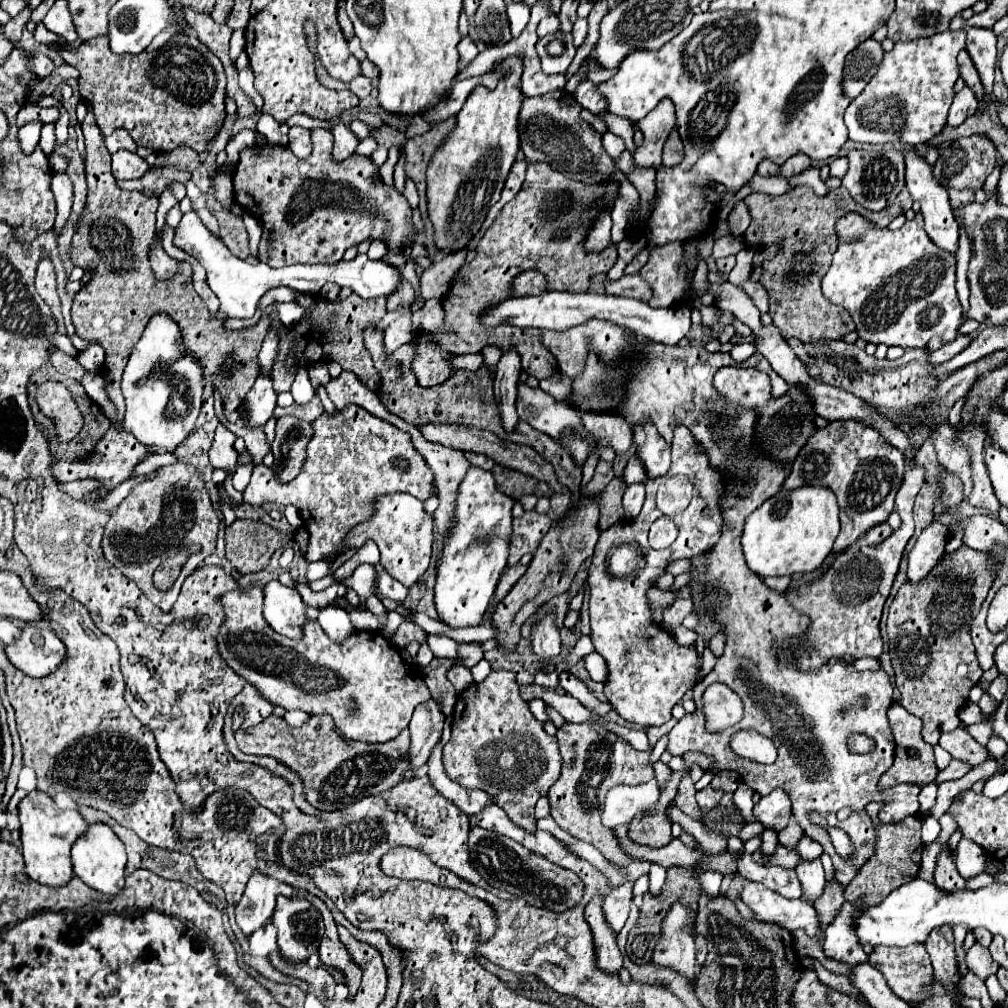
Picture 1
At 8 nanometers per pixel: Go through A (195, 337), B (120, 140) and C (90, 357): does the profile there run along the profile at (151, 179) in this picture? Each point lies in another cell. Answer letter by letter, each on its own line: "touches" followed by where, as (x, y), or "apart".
A: touches (134, 190)
B: apart
C: apart

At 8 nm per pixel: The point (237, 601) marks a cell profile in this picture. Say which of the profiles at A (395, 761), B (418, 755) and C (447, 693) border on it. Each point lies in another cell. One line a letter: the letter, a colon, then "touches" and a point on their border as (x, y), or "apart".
A: touches (351, 739)
B: touches (415, 710)
C: touches (426, 683)

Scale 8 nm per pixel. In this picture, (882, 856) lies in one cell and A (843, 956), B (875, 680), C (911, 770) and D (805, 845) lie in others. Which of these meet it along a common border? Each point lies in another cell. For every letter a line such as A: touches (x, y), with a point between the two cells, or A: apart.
A: touches (854, 902)
B: touches (876, 842)
C: apart
D: apart

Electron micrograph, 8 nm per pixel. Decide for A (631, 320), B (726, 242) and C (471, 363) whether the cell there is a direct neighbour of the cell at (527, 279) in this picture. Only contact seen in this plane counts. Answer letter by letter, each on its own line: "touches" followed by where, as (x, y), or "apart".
A: touches (529, 295)
B: apart
C: apart

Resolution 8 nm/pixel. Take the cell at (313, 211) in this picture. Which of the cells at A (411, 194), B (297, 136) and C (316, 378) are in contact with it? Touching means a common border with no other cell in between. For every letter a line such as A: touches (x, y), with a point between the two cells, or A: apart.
A: touches (407, 201)
B: touches (302, 156)
C: apart

